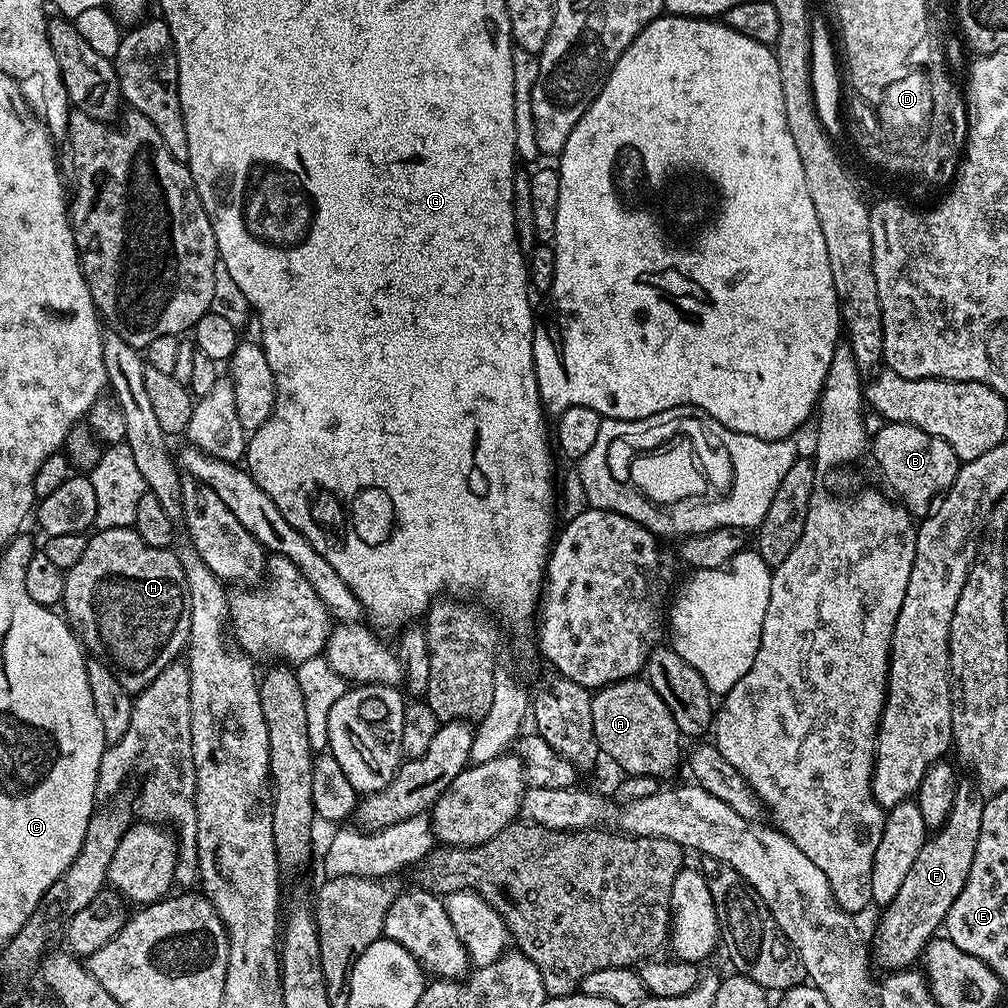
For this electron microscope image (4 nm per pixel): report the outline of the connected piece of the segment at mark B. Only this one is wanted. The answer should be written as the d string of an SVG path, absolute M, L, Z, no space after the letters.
M884 422L881 425L871 437L870 456L872 452L872 460L884 479L883 487L913 517L923 518L928 515L937 497L947 492L952 485L962 462L954 454L954 450L950 450L950 446L942 442L942 438L926 434L926 430L918 430L918 426L902 422Z

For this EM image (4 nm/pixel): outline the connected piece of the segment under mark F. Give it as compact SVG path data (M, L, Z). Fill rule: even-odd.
M961 779L954 790L950 814L940 828L925 839L924 849L914 858L898 894L887 901L888 909L876 924L876 933L870 936L870 956L885 973L908 970L924 955L924 948L941 931L954 898L962 894L962 886L970 876L978 834L982 834L982 810L985 793L975 779ZM976 783L976 784L975 784Z

